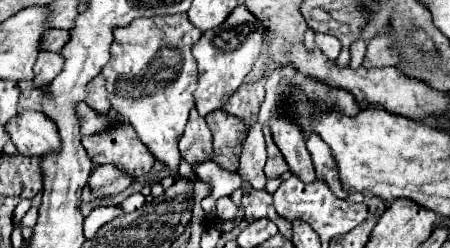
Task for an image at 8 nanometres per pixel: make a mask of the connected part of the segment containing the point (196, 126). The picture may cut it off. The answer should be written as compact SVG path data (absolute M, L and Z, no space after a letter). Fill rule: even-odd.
M196 109L190 111L190 121L186 125L180 149L188 163L208 161L212 157L212 133L210 133L204 117L200 117Z

